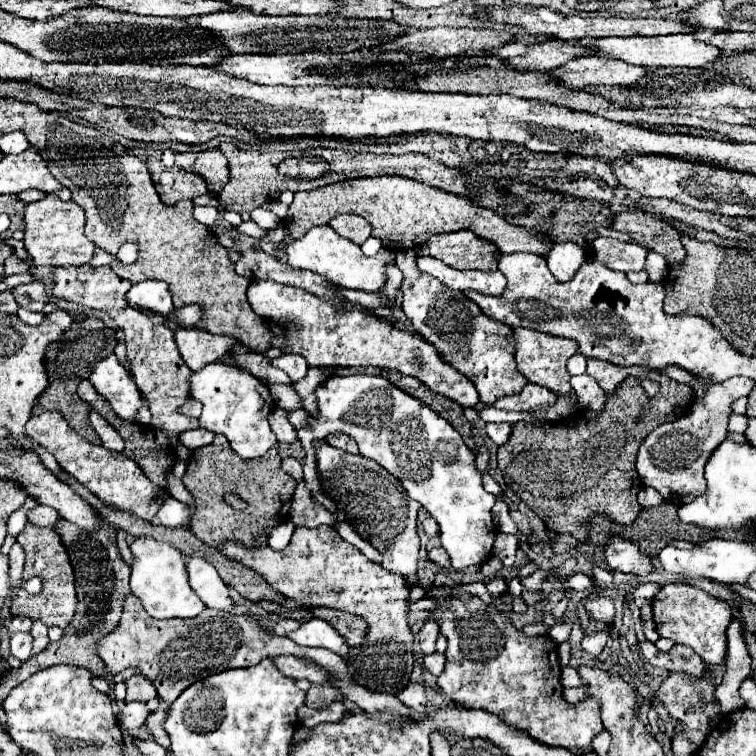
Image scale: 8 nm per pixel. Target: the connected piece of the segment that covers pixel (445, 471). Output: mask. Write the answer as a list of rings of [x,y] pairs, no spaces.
[[[330,377],[318,385],[315,393],[318,397],[318,417],[310,415],[308,425],[298,429],[298,439],[306,451],[304,481],[310,497],[318,505],[330,513],[336,513],[338,509],[334,501],[324,495],[314,445],[324,443],[330,434],[345,433],[358,443],[362,457],[376,461],[388,473],[398,477],[410,499],[418,501],[438,521],[442,547],[450,555],[452,569],[462,571],[490,559],[496,537],[491,513],[496,497],[484,491],[482,475],[474,463],[476,457],[450,423],[446,423],[430,407],[418,403],[418,399],[394,387],[384,377]]]

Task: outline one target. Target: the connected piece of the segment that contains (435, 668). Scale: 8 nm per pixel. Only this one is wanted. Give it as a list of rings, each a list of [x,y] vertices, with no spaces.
[[[432,653],[432,655],[426,655],[424,657],[424,667],[426,671],[430,671],[432,675],[440,675],[444,671],[444,663],[446,663],[446,657],[442,653]]]

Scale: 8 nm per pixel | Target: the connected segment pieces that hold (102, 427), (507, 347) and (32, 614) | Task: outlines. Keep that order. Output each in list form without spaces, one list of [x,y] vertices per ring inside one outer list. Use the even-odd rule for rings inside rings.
[[[96,411],[90,413],[90,423],[92,423],[92,429],[96,431],[96,435],[102,439],[102,445],[110,451],[116,451],[116,453],[122,453],[124,451],[124,443],[122,443],[122,437],[118,435],[118,431],[114,431],[106,419],[102,419]]]
[[[412,249],[398,251],[396,255],[396,265],[404,275],[400,287],[402,311],[410,319],[412,327],[436,347],[440,357],[450,367],[454,367],[474,383],[482,403],[490,405],[502,395],[518,393],[526,385],[526,381],[522,379],[514,363],[514,331],[508,325],[486,317],[476,303],[466,299],[462,291],[448,289],[432,275],[418,271],[414,259],[416,253]]]
[[[26,523],[26,527],[18,533],[16,541],[22,545],[26,553],[24,579],[40,577],[44,587],[36,595],[30,595],[24,589],[18,589],[14,595],[14,603],[10,607],[12,615],[22,615],[32,621],[42,621],[46,627],[64,629],[72,621],[72,615],[76,611],[76,591],[74,591],[74,571],[66,557],[66,549],[62,547],[62,541],[58,539],[58,533],[50,527],[36,527],[32,523]]]

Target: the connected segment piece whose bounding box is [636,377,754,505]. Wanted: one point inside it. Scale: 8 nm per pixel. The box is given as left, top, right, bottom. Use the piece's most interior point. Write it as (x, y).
(671, 459)

